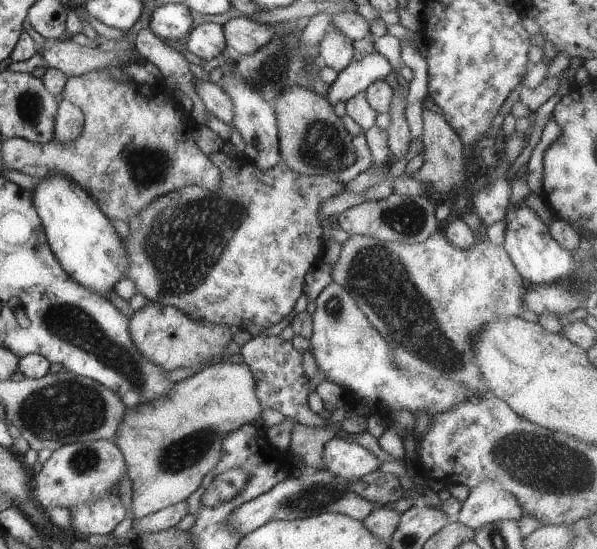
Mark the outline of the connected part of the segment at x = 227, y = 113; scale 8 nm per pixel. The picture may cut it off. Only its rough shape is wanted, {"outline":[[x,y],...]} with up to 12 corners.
{"outline":[[193,78],[207,110],[232,125],[234,103],[221,84]]}

